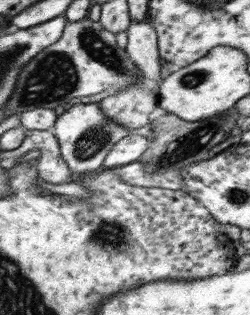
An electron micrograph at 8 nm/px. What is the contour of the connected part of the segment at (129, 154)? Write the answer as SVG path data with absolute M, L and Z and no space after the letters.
M131 132L113 144L103 158L103 169L113 169L138 160L147 150L148 140L143 136Z

